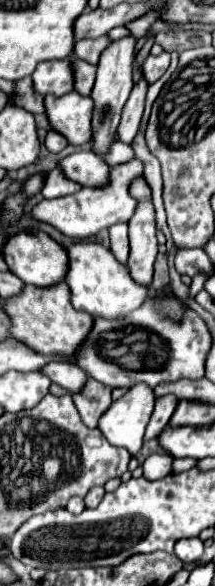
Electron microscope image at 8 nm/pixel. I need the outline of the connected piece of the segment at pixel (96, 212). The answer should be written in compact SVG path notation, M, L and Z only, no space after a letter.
M133 158L131 162L125 162L125 164L111 168L109 186L105 186L105 188L81 188L79 192L69 194L69 196L61 196L55 200L43 200L33 208L31 216L55 226L57 230L61 230L69 238L83 240L83 238L93 236L99 230L109 228L117 222L129 222L129 218L135 214L135 208L137 208L137 200L129 194L129 186L139 176L143 176L143 162Z

